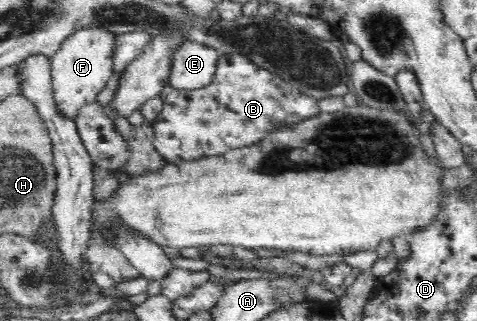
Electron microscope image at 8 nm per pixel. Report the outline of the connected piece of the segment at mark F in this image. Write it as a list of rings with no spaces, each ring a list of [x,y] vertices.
[[[101,28],[80,29],[62,41],[60,50],[50,58],[53,100],[55,100],[57,110],[65,118],[75,121],[83,106],[98,101],[100,91],[103,91],[115,72],[113,39],[115,39],[115,34]]]

